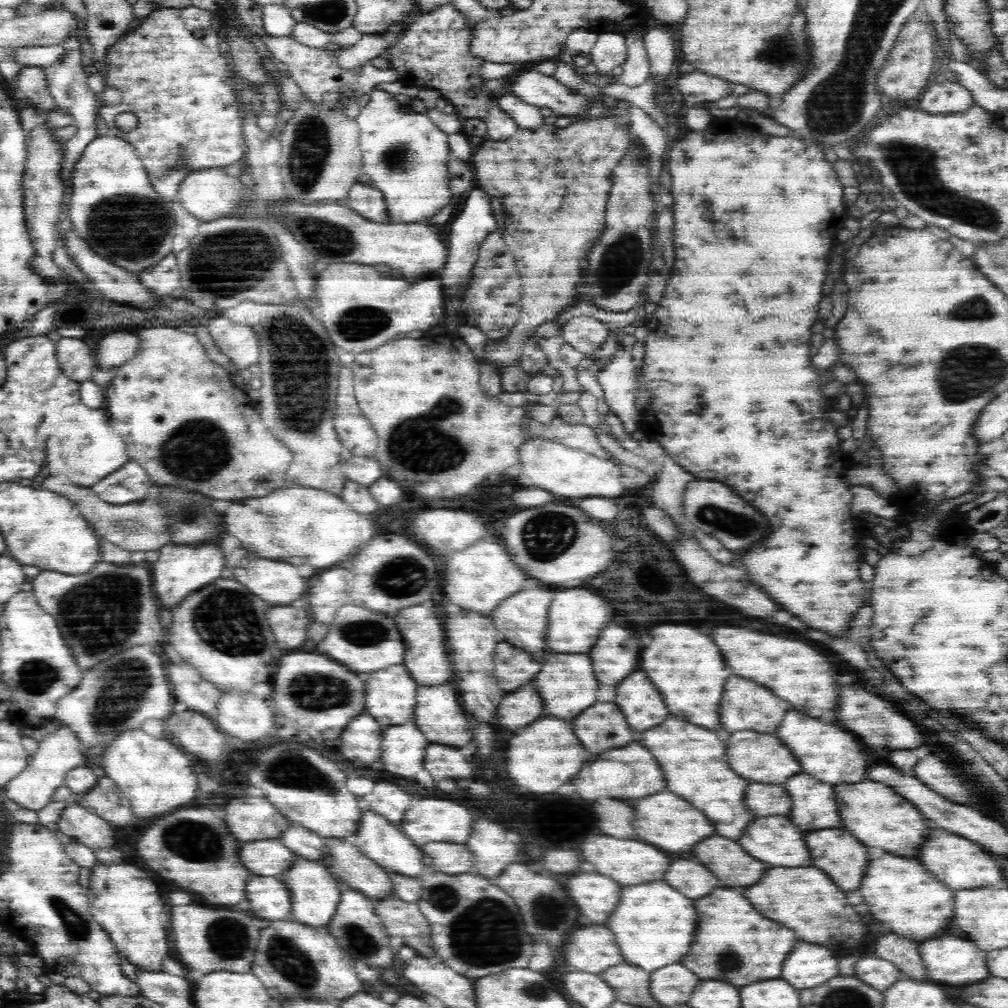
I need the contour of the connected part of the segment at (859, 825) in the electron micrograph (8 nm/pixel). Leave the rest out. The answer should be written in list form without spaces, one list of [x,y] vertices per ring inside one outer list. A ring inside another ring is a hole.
[[[858,782],[854,786],[834,786],[838,790],[838,810],[842,810],[842,826],[850,830],[860,842],[868,846],[880,846],[898,856],[916,856],[924,844],[930,826],[924,822],[922,814],[904,802],[892,788],[880,782]]]

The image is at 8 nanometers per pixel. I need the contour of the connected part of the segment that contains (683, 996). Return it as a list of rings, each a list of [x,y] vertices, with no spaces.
[[[670,964],[662,970],[653,971],[649,990],[651,996],[664,1006],[682,1004],[690,998],[694,988],[700,984],[700,978],[684,968],[682,964]]]

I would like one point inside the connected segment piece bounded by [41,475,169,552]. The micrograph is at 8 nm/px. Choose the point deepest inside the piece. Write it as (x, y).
(140, 525)

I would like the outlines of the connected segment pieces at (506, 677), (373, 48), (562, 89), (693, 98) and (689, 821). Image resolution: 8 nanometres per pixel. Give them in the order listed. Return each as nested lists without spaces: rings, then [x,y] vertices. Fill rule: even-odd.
[[[500,642],[494,654],[494,676],[502,684],[504,690],[516,690],[532,680],[540,672],[540,662],[534,656],[510,646],[508,642]]]
[[[390,26],[386,36],[374,36],[363,34],[362,38],[352,46],[342,47],[339,52],[332,56],[337,66],[346,70],[354,71],[358,66],[370,63],[378,56],[385,56],[387,46],[395,43],[399,37],[399,26]]]
[[[534,68],[522,70],[511,77],[509,92],[522,102],[538,107],[552,108],[556,114],[572,116],[580,114],[584,102],[564,84],[556,82],[553,76],[547,76]]]
[[[696,70],[680,74],[677,87],[688,104],[708,103],[732,94],[729,81]]]
[[[668,790],[638,800],[634,804],[634,810],[636,810],[636,818],[632,826],[637,835],[644,839],[644,842],[660,846],[664,850],[672,850],[672,852],[686,850],[698,844],[702,838],[714,834],[712,822],[708,822],[708,818],[700,810],[696,810],[690,802],[674,796]]]

